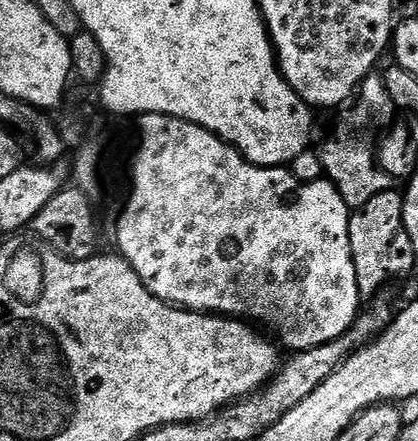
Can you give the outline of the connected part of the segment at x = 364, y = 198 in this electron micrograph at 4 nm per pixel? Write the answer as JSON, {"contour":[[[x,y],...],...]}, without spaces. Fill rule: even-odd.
{"contour":[[[378,72],[370,73],[359,84],[357,96],[351,110],[339,121],[335,134],[323,145],[319,153],[319,161],[323,164],[326,180],[332,181],[345,203],[352,211],[365,207],[373,195],[381,195],[392,188],[393,178],[380,168],[377,160],[377,136],[375,132],[397,113],[386,83]]]}

